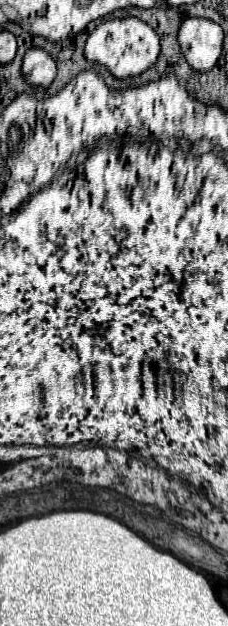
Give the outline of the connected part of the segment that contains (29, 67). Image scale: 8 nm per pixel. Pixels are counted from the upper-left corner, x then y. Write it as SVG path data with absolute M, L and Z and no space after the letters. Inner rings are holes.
M31 48L23 58L21 72L27 84L35 88L47 88L57 74L57 66L55 60L45 50Z

